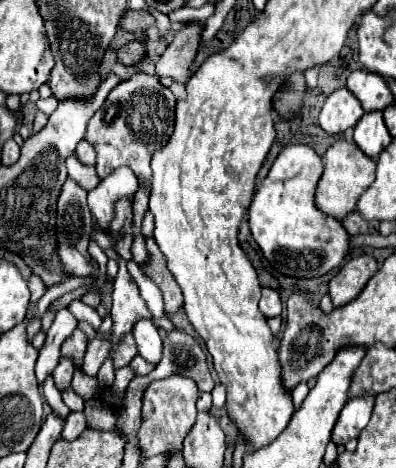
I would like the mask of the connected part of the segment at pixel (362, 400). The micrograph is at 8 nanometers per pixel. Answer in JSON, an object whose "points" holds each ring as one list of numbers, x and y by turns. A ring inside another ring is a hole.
{"points":[[376,395,358,397,344,405,344,409,340,411,340,417,332,429,332,437,330,437,336,445,340,445,340,443,344,445,346,441,356,439,360,435,360,431,368,425,372,407,374,407,374,397]]}

